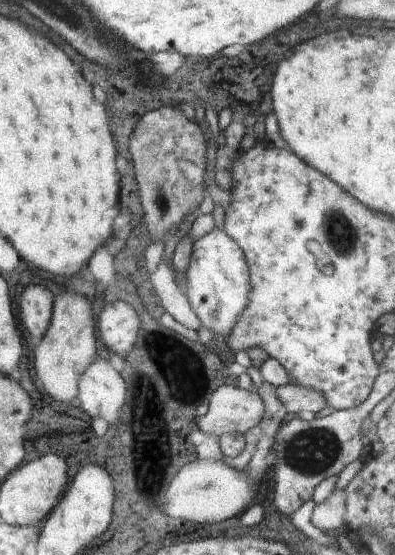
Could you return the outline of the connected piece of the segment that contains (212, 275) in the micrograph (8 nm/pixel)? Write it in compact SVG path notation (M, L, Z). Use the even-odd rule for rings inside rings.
M215 226L193 243L186 274L185 295L202 326L205 326L203 329L226 338L247 306L250 274L244 252L225 229Z

